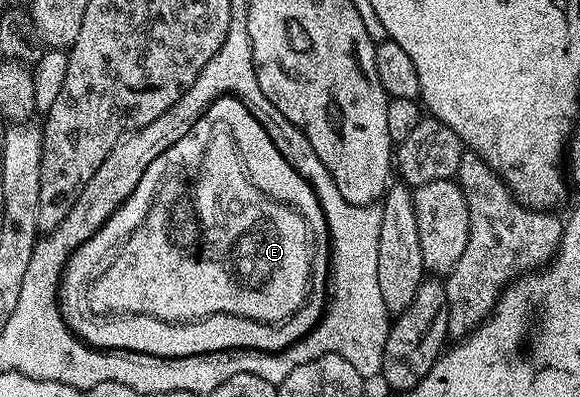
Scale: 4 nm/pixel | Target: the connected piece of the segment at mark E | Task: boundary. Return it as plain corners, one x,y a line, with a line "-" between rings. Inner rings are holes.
234,96
218,98
200,118
191,123
191,130
177,140
149,168
145,176
133,188
133,192
113,212
108,222
81,248
71,253
67,267
63,269
63,280
59,287
63,320
71,327
71,333
78,336
92,348
105,350
136,350
142,354
160,354
176,358
186,354
204,354
214,350
272,350
286,348
283,343
283,329
296,323
300,311
307,307
307,299
315,294
317,275
317,237
311,224
295,203
277,200
267,190
267,142
269,132
257,124
257,120
245,108
245,104

